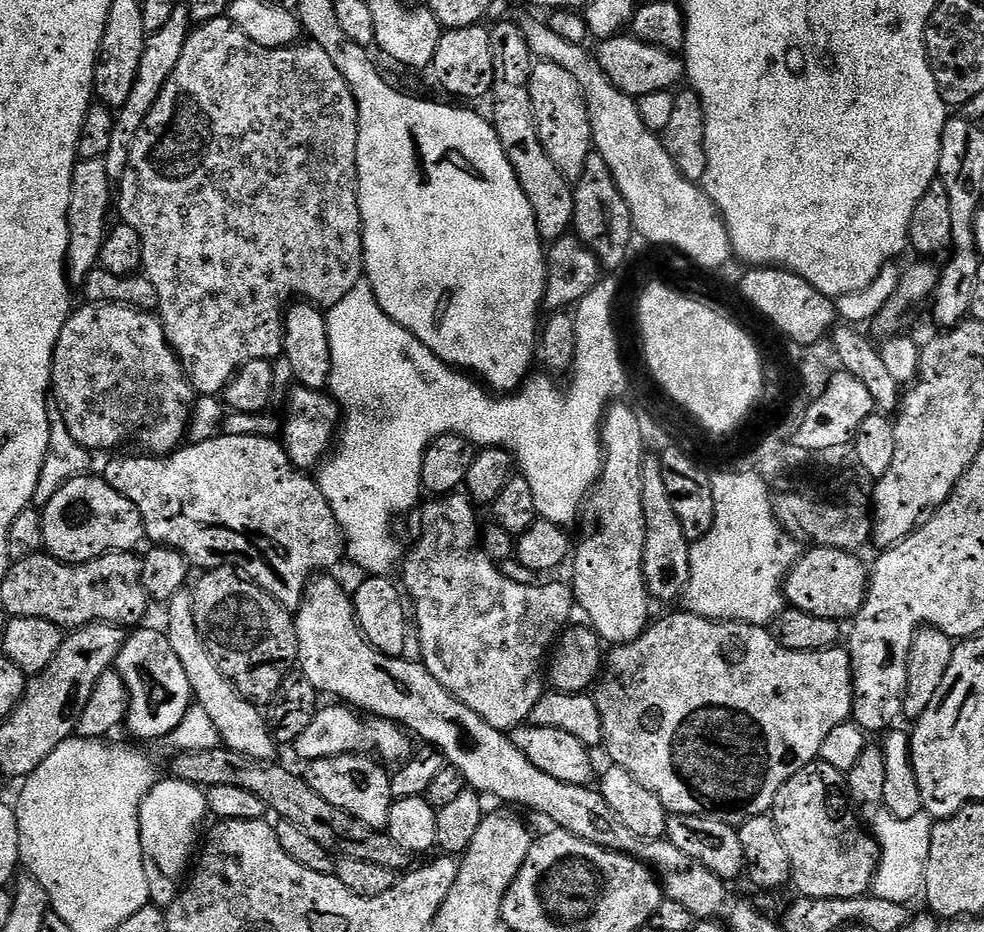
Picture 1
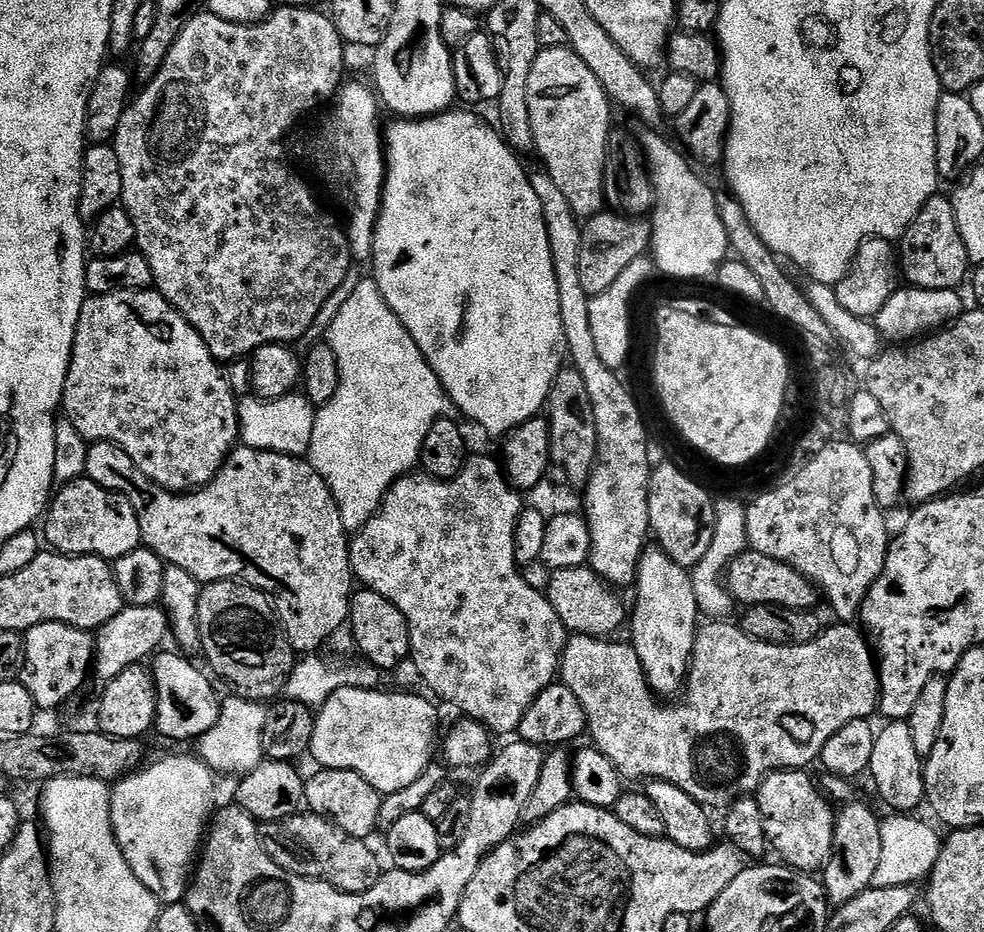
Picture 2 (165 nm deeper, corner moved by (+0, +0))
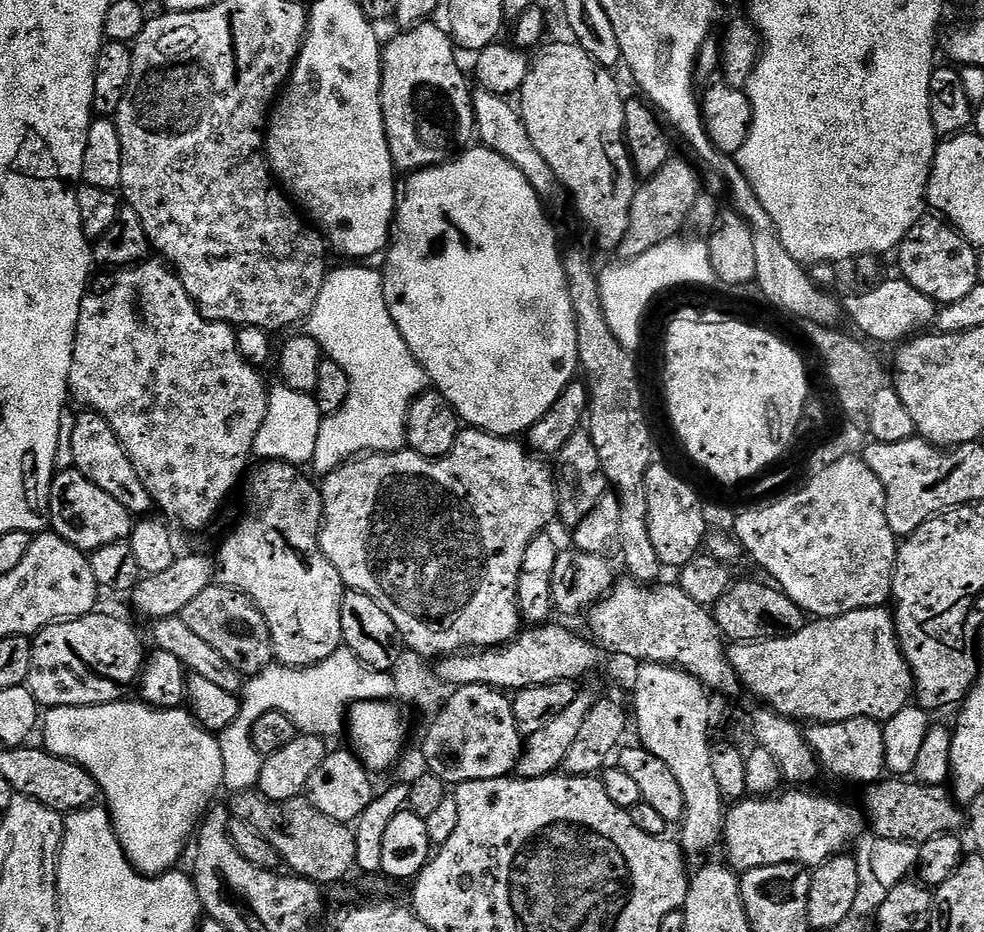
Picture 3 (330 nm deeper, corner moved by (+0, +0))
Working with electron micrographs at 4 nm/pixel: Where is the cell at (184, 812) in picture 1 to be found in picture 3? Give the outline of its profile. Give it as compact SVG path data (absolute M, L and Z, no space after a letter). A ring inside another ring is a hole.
M135 702L95 704L89 708L50 708L42 716L43 747L56 756L80 764L96 780L96 787L108 801L112 829L126 858L137 872L160 876L177 867L184 847L189 847L202 817L213 807L216 791L224 782L219 739L184 708L151 708Z

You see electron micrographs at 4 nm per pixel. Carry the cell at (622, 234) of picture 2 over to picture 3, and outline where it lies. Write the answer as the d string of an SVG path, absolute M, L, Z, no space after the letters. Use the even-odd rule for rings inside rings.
M670 158L656 176L649 176L637 187L628 212L628 225L618 247L619 254L631 258L646 254L663 240L675 237L676 232L688 220L688 215L696 208L700 196L700 180L696 172L684 160Z

